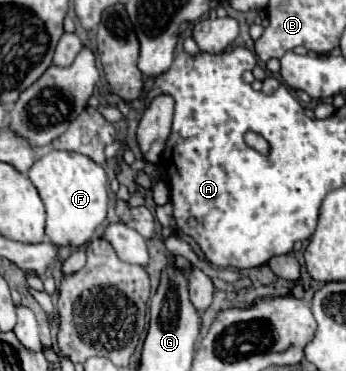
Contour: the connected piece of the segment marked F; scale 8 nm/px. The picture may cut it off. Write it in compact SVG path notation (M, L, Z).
M51 150L31 166L27 176L39 190L39 196L47 208L47 224L45 224L47 238L55 246L79 248L87 244L107 218L109 194L103 166L95 164L91 158L79 152Z

